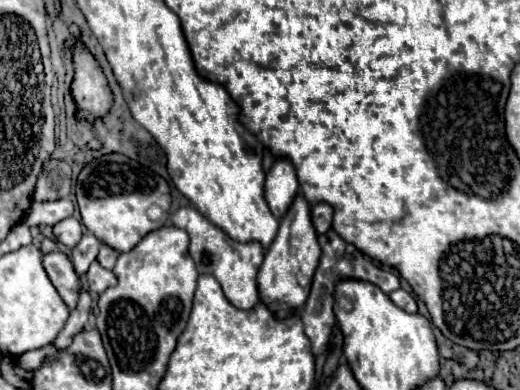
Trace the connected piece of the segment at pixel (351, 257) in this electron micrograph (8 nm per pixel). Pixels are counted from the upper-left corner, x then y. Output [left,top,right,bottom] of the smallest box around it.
[302,231,400,353]

